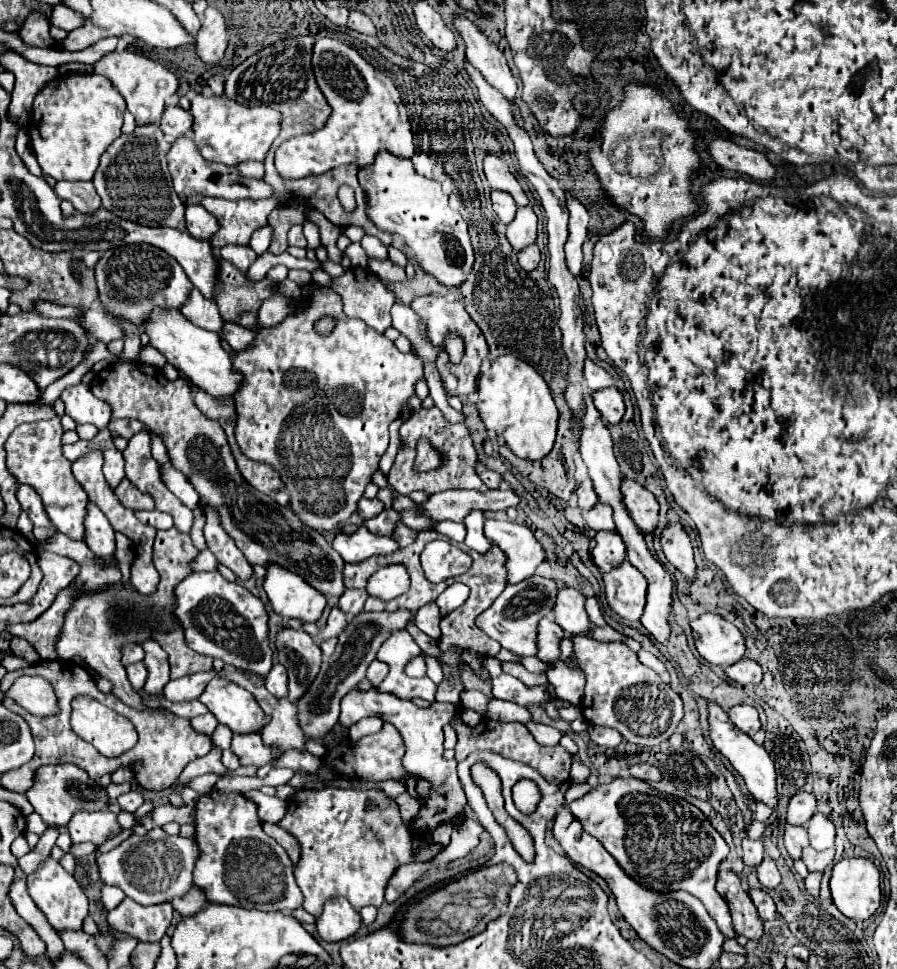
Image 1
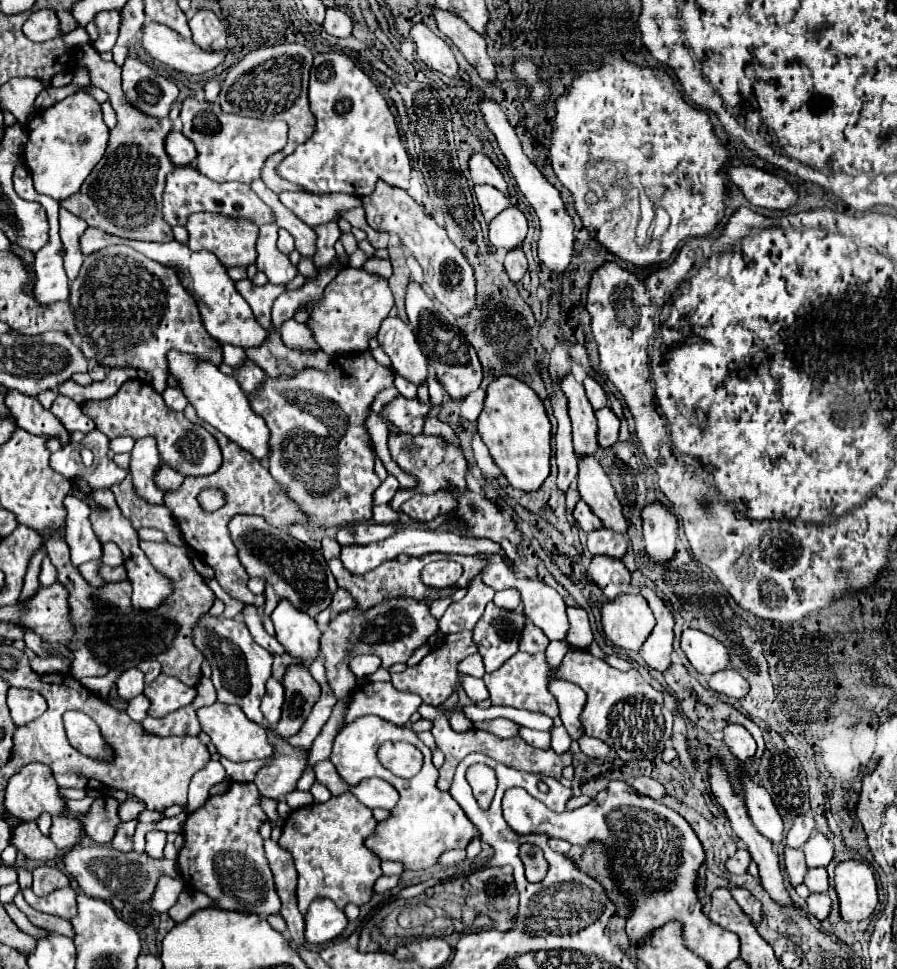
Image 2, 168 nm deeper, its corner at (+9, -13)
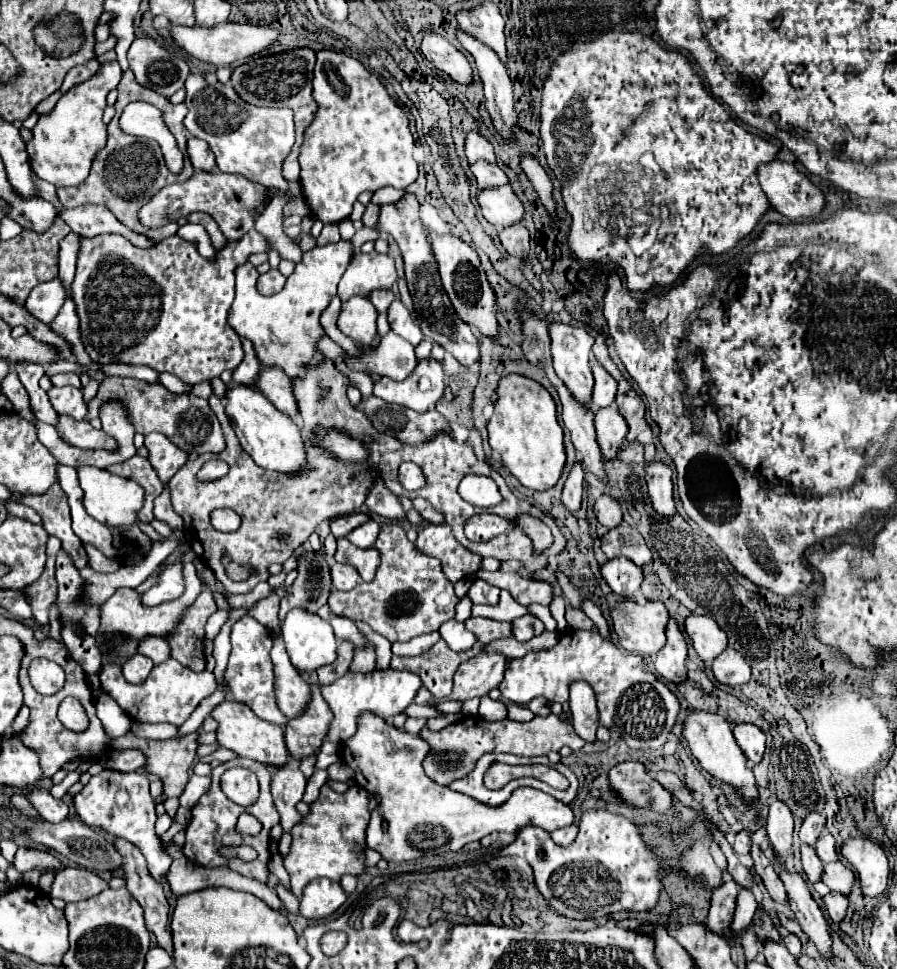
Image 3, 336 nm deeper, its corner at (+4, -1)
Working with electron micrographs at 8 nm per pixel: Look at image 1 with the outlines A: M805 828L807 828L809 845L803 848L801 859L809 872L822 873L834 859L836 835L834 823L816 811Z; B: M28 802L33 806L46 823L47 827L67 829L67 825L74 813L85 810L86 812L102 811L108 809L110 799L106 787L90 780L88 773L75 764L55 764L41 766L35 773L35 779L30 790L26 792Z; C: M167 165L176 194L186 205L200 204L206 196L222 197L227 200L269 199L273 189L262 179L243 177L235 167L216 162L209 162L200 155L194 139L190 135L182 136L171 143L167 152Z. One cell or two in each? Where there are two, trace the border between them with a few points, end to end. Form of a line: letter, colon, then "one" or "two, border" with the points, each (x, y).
A: two, border (809, 844), (818, 850), (834, 847)
B: one
C: one

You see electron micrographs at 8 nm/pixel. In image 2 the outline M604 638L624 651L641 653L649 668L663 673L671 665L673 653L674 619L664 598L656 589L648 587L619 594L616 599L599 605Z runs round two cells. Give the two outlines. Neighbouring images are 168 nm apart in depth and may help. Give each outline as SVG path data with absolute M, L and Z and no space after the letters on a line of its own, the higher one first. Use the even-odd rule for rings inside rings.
M645 587L637 592L645 598L656 620L640 655L649 668L663 673L672 663L674 619L667 602L656 589Z
M637 590L599 605L604 638L624 651L640 653L656 625L647 601Z

